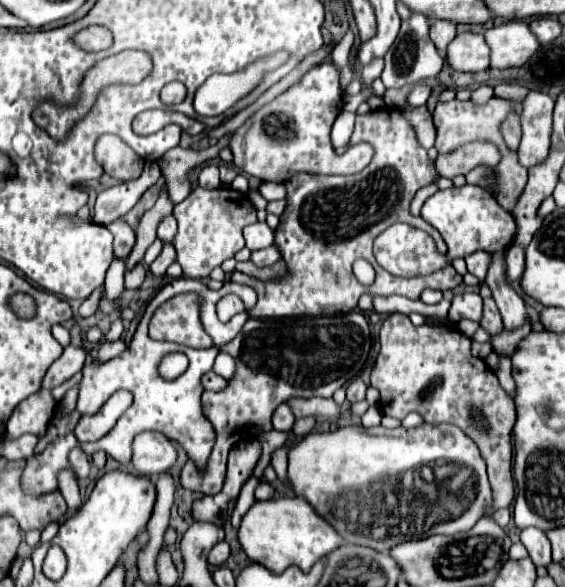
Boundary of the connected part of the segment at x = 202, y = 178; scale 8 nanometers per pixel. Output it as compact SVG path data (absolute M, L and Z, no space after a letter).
M206 164L198 176L198 184L202 188L220 188L220 180L218 180L218 166L212 166L212 164Z

